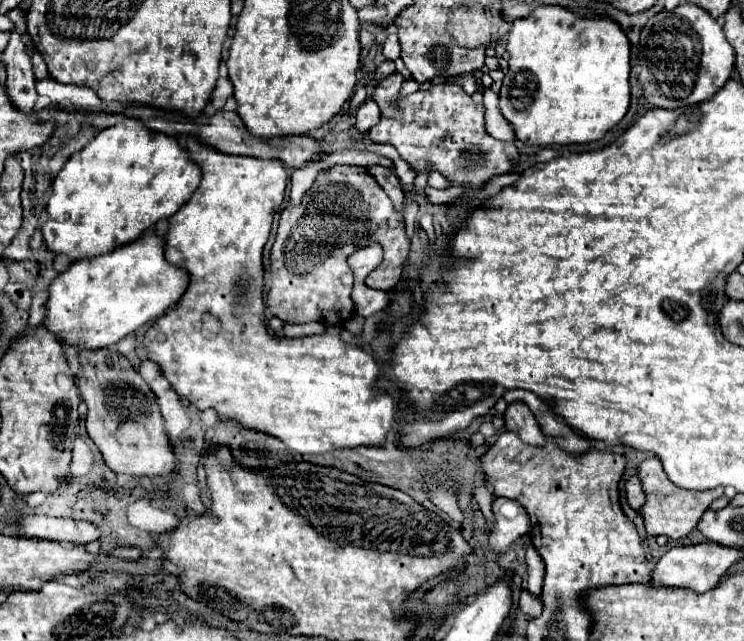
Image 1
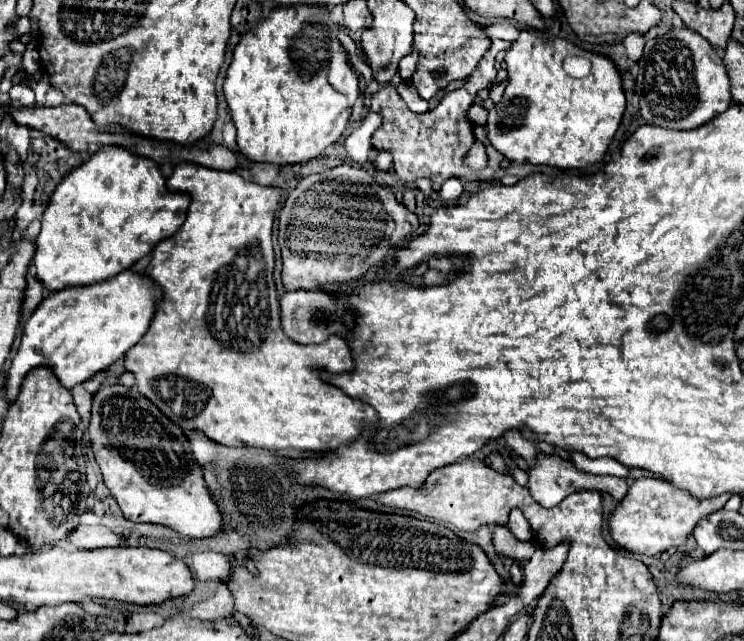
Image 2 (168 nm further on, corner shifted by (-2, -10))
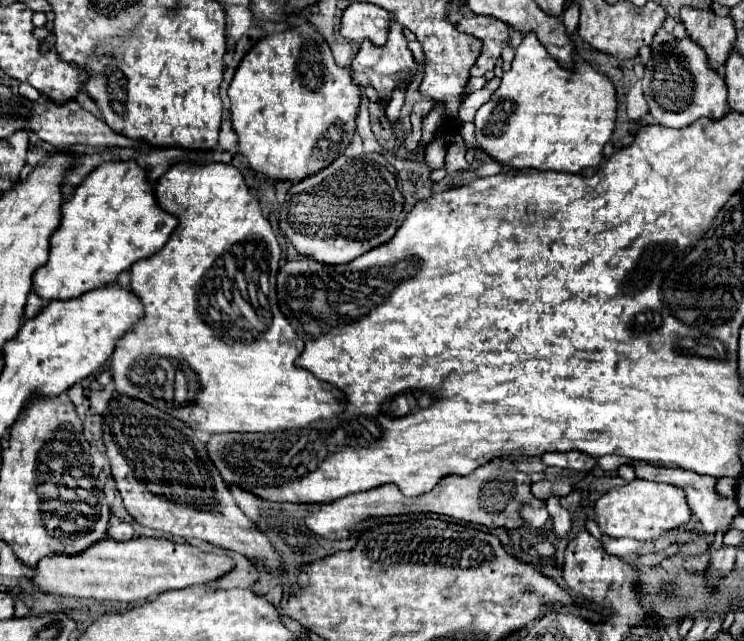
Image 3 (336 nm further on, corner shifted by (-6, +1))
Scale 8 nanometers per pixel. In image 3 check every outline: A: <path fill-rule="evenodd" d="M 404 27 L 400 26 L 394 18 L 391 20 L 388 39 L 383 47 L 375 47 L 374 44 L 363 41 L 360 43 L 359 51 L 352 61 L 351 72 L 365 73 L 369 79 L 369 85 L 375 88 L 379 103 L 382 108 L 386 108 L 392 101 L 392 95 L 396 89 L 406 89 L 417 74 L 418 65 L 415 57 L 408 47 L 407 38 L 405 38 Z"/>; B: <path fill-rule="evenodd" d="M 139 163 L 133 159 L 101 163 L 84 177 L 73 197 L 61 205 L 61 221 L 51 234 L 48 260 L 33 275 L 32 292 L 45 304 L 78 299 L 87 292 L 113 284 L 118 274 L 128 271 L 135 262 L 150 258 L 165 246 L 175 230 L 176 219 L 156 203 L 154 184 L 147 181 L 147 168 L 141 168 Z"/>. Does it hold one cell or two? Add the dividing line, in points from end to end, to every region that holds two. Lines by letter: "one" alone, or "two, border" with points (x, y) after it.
A: one
B: one

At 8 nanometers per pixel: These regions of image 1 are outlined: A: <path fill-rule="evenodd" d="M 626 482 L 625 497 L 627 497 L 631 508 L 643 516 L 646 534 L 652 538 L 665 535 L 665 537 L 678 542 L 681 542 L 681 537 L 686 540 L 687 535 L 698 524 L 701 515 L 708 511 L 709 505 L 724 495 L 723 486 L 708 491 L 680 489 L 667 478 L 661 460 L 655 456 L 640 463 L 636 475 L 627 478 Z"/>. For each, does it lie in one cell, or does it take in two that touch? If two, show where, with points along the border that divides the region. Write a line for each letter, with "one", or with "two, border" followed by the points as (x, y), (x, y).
A: two, border (636, 475), (644, 495), (643, 503), (638, 510)

